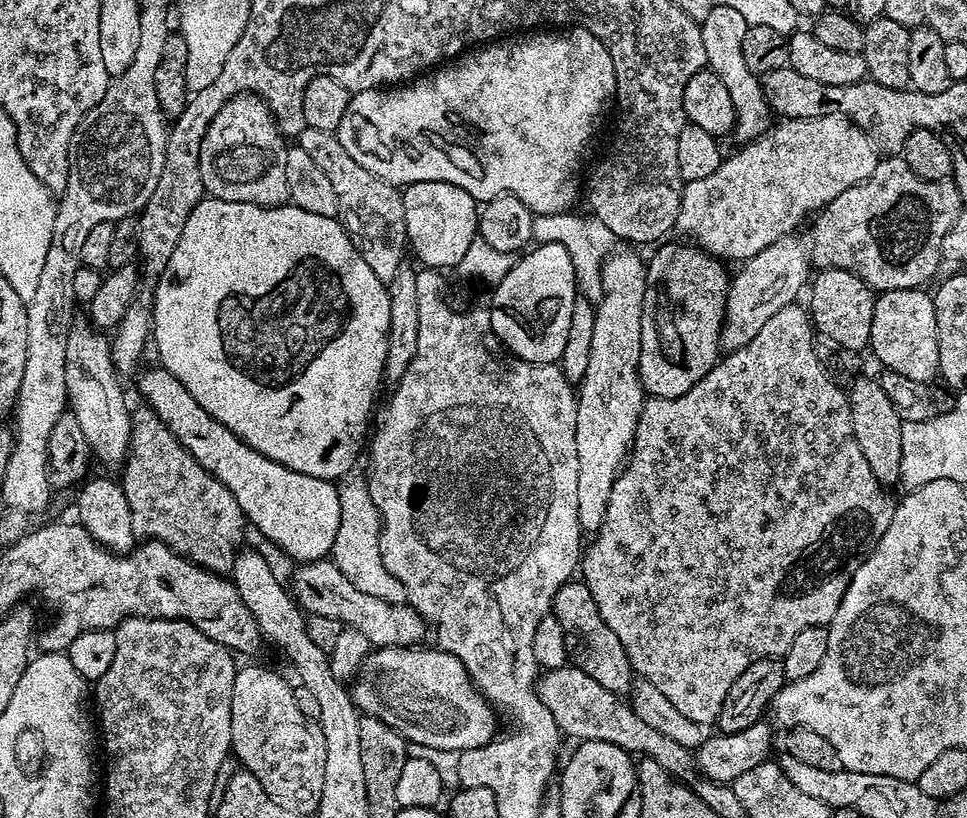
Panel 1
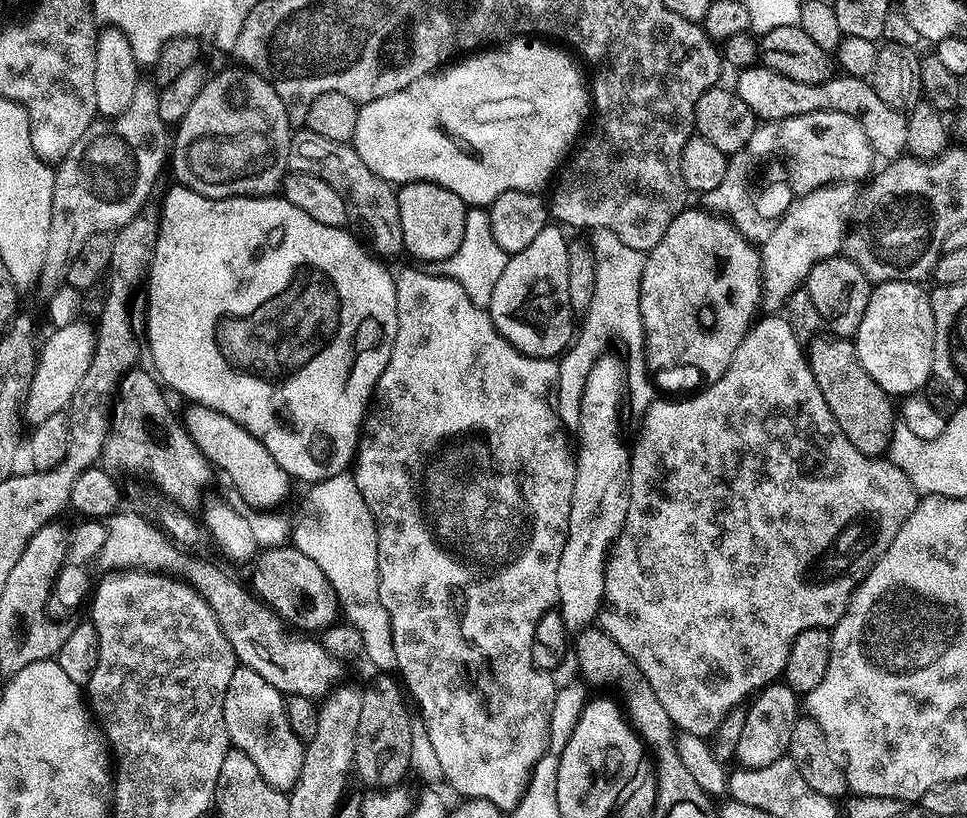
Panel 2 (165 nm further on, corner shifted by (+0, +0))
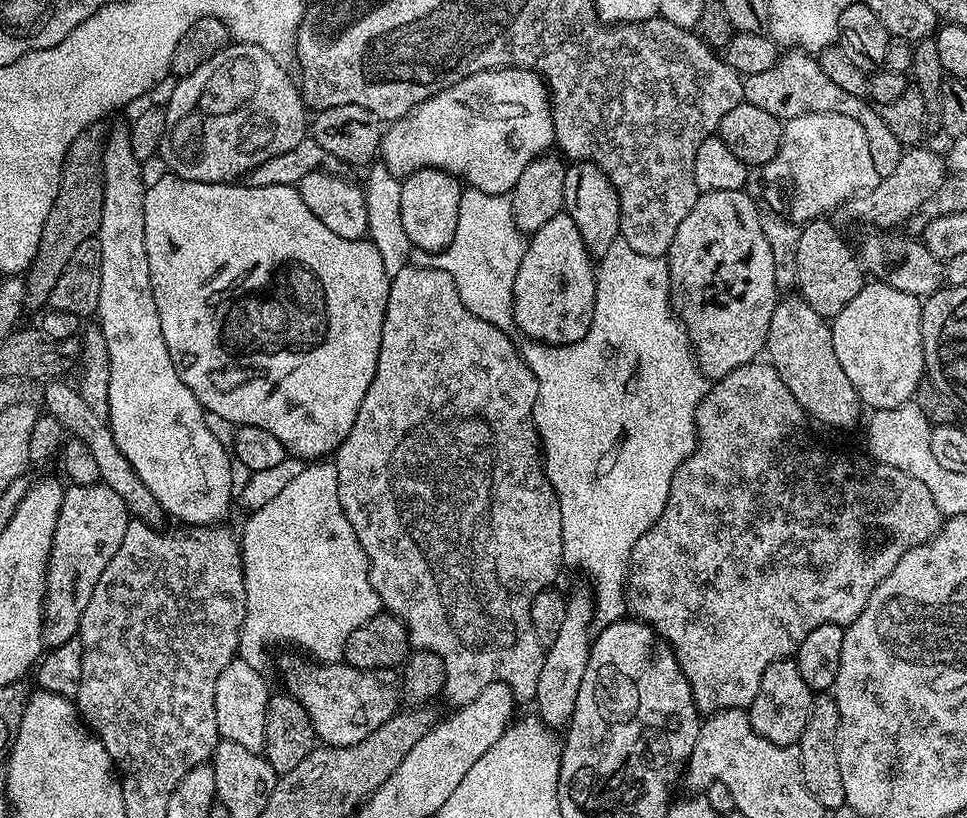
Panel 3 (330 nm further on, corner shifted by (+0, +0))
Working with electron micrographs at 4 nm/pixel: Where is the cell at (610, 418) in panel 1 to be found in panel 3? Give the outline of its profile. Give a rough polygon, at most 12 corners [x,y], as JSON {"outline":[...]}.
{"outline":[[567,597],[546,649],[535,711],[553,730],[572,719],[594,639],[594,600]]}

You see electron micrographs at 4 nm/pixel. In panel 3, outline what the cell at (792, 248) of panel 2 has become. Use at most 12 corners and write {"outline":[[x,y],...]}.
{"outline":[[925,146],[855,201],[876,230],[908,220],[944,186],[946,164]]}

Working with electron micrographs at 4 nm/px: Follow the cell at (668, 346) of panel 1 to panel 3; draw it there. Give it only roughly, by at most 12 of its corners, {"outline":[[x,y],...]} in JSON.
{"outline":[[697,195],[666,257],[712,382],[765,351],[778,303],[757,201]]}

